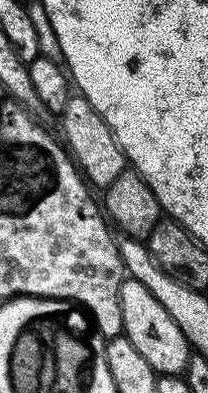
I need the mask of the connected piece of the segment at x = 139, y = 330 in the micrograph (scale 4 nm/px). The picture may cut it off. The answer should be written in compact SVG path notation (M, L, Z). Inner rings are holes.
M125 279L120 285L120 302L124 324L123 336L128 337L130 343L134 343L135 349L150 362L150 367L154 367L158 375L183 374L188 368L190 346L186 335L178 331L178 323L174 323L174 319L166 315L162 303L158 303L158 299L154 299L154 295L150 295L150 291L142 287L142 283L131 279Z

